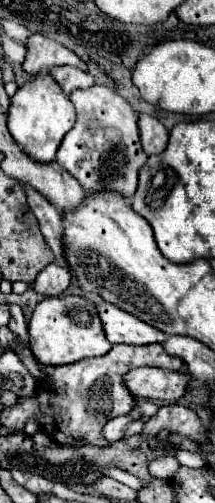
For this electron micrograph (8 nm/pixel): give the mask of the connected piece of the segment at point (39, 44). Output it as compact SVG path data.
M38 33L30 35L26 47L28 47L28 53L26 53L22 67L28 75L38 75L42 71L48 73L50 69L60 67L60 65L72 65L72 67L86 71L86 63L76 53L72 53L64 45L44 35L38 35Z

